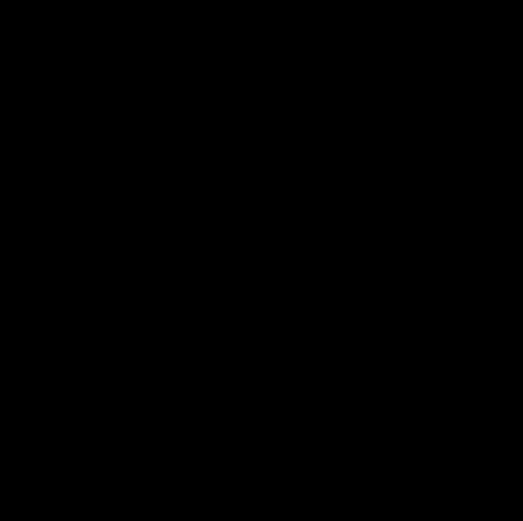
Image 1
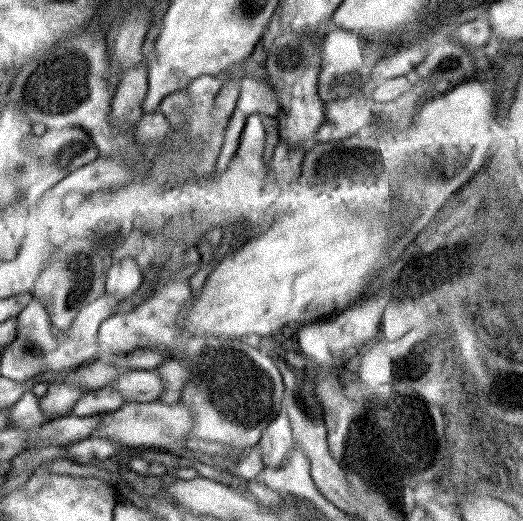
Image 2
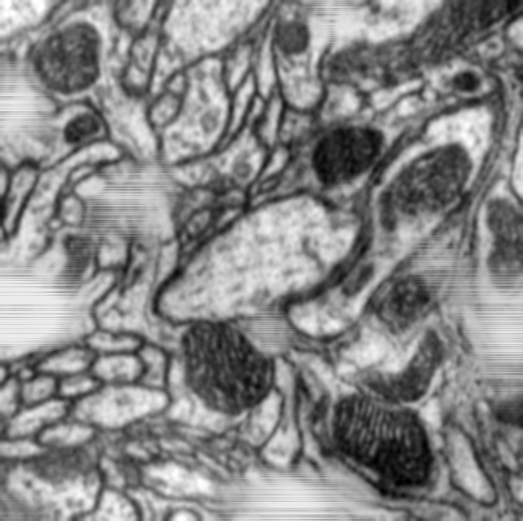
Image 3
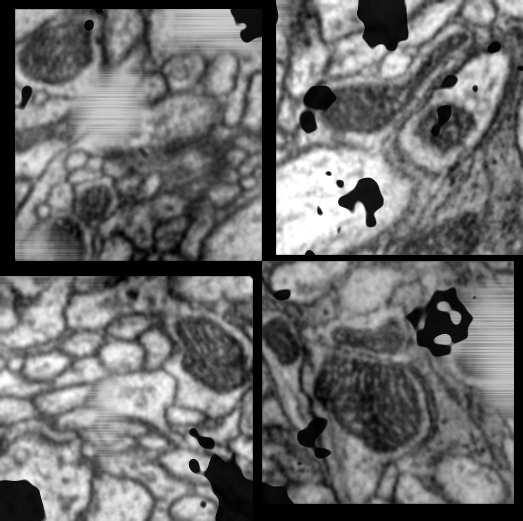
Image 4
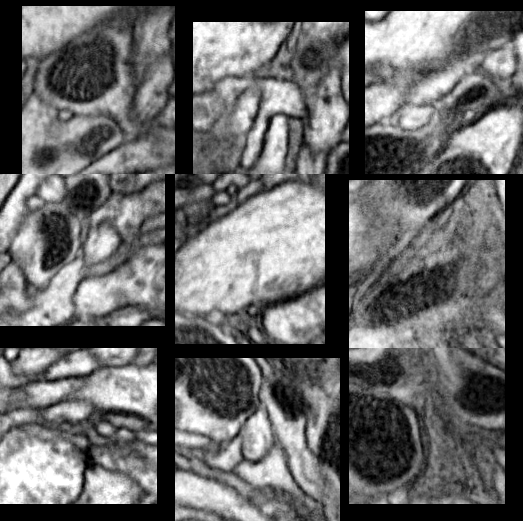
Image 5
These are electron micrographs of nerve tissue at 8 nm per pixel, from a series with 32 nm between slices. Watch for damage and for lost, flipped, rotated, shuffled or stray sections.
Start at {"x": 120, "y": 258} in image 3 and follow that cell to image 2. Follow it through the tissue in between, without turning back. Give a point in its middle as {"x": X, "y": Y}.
{"x": 124, "y": 279}

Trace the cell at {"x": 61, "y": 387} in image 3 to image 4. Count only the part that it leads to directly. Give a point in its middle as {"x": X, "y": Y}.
{"x": 86, "y": 371}

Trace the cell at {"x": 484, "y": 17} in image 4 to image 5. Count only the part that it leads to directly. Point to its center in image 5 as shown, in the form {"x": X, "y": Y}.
{"x": 503, "y": 63}

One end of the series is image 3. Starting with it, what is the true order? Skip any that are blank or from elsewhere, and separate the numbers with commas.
3, 2, 5, 4

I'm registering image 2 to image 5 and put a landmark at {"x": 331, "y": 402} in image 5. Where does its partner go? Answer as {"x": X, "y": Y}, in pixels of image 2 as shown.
{"x": 352, "y": 410}

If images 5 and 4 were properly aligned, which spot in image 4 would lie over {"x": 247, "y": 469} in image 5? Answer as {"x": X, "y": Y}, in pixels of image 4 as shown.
{"x": 244, "y": 444}

